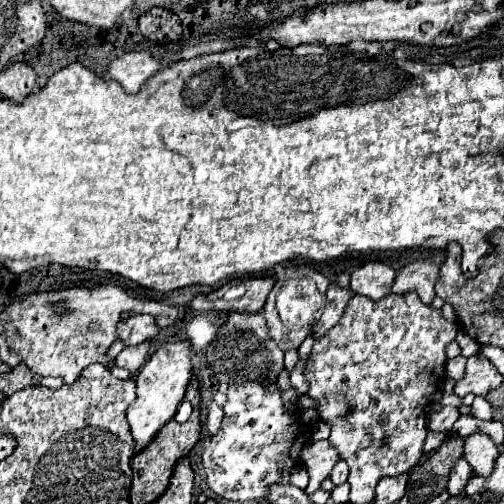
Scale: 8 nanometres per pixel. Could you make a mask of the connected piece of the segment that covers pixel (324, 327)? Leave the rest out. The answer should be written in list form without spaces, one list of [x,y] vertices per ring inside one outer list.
[[[330,286],[328,288],[328,298],[326,298],[326,310],[322,314],[322,318],[316,322],[316,326],[312,328],[312,332],[318,336],[322,336],[322,332],[328,332],[342,316],[344,312],[344,304],[348,304],[348,300],[352,298],[352,290],[344,292],[342,288]]]

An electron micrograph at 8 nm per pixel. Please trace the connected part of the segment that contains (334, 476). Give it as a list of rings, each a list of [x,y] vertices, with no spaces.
[[[338,460],[338,462],[334,464],[334,468],[332,468],[330,480],[332,480],[334,484],[342,484],[342,482],[346,482],[346,478],[348,478],[348,464],[346,464],[344,460]]]

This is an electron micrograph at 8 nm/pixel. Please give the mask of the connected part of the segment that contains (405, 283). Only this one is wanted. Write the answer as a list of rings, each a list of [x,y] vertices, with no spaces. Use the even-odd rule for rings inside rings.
[[[426,260],[412,262],[396,272],[396,282],[392,286],[392,292],[394,294],[416,292],[424,304],[432,304],[436,296],[434,286],[438,282],[438,276],[440,276],[440,266]]]

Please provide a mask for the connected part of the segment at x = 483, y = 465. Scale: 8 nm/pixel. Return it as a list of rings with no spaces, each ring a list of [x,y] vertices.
[[[474,432],[464,440],[464,458],[468,460],[468,464],[476,474],[490,476],[496,456],[498,456],[498,448],[488,434]]]

